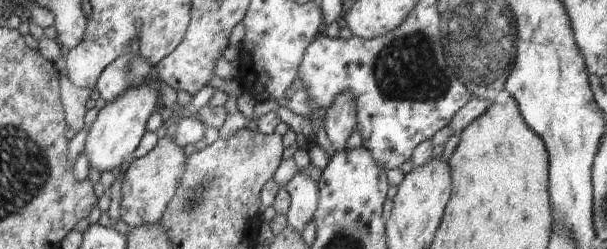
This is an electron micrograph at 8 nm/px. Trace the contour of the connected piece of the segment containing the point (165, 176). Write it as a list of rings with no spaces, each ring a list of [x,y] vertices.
[[[165,135],[159,138],[155,148],[144,154],[142,157],[136,158],[130,162],[129,167],[124,174],[123,184],[121,186],[121,204],[120,204],[120,219],[127,223],[131,229],[141,225],[159,223],[170,200],[173,200],[176,190],[178,189],[181,177],[186,169],[186,160],[189,156],[185,155],[183,148],[169,136]]]

